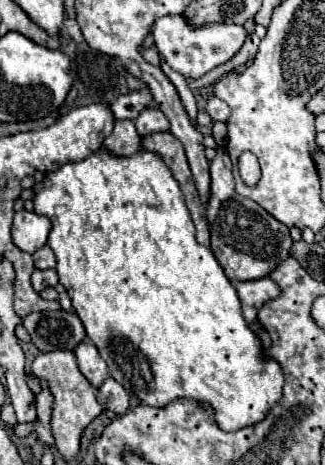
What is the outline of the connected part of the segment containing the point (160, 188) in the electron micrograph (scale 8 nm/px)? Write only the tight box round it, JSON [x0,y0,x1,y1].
[33,147,285,431]

